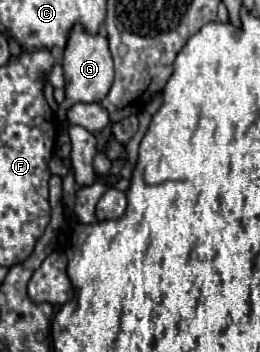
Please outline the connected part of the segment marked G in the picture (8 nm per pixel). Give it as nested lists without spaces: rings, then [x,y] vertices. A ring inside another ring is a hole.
[[[75,26],[65,54],[63,54],[63,68],[65,68],[65,102],[59,106],[59,112],[67,112],[73,102],[101,102],[113,82],[113,60],[107,48],[107,38],[101,34],[87,34],[83,28]]]

